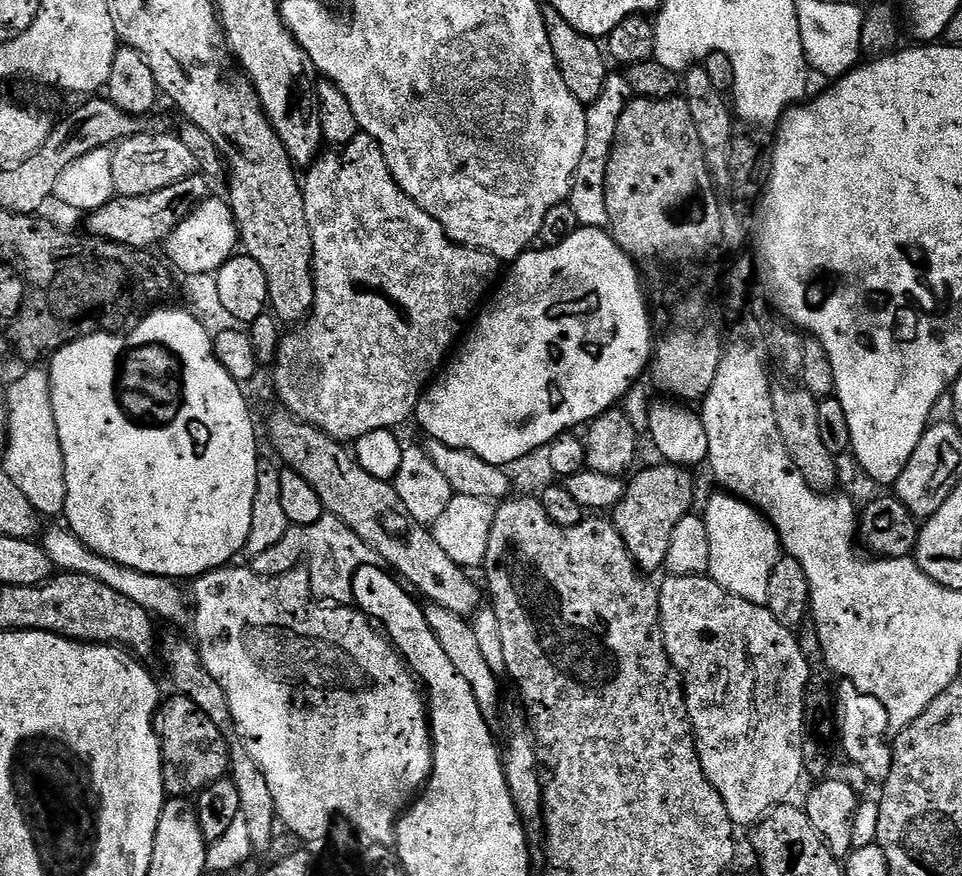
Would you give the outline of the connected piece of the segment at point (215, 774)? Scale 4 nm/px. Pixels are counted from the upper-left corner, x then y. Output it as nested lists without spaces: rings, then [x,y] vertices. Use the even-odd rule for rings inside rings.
[[[172,694],[169,700],[167,697],[161,703],[156,714],[156,734],[160,737],[162,750],[164,791],[169,797],[195,797],[203,788],[209,788],[229,775],[226,738],[218,734],[218,726],[214,726],[214,722],[210,722],[190,698]]]

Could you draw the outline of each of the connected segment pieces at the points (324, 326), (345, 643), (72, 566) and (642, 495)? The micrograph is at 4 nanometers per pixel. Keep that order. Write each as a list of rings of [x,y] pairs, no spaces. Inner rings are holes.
[[[361,134],[339,150],[325,151],[317,156],[307,172],[308,177],[303,177],[302,180],[302,191],[306,222],[310,226],[310,238],[312,239],[314,302],[307,319],[295,330],[289,331],[292,332],[289,336],[284,334],[279,337],[274,363],[271,365],[271,368],[273,367],[272,384],[276,387],[277,398],[285,404],[281,405],[295,419],[314,426],[337,442],[354,442],[368,432],[383,428],[396,430],[399,429],[398,426],[403,420],[411,421],[413,419],[416,405],[424,395],[426,385],[437,375],[438,369],[445,363],[446,357],[449,355],[447,352],[451,350],[452,343],[454,343],[454,348],[457,341],[461,339],[466,325],[473,319],[474,313],[481,307],[482,301],[489,295],[493,285],[497,283],[496,271],[502,268],[502,264],[488,252],[480,252],[476,248],[465,248],[462,244],[452,243],[451,238],[442,230],[438,221],[430,214],[426,214],[426,210],[422,210],[397,186],[396,179],[388,169],[386,158],[382,154],[378,142],[374,142],[374,138]]]
[[[225,566],[214,572],[207,572],[204,576],[195,577],[193,584],[196,585],[193,586],[192,592],[190,588],[190,600],[194,605],[194,615],[190,624],[196,627],[195,643],[198,645],[200,660],[206,666],[206,670],[210,670],[214,682],[218,682],[222,690],[226,690],[226,702],[230,702],[234,726],[246,750],[250,750],[250,758],[254,758],[262,774],[266,774],[266,783],[270,785],[270,794],[276,803],[279,823],[283,827],[285,824],[298,839],[305,840],[308,844],[323,845],[328,838],[324,827],[327,815],[332,812],[344,812],[345,816],[355,820],[374,840],[387,841],[396,838],[397,820],[415,801],[418,793],[427,784],[428,777],[432,775],[432,734],[428,722],[426,696],[411,668],[404,663],[403,656],[377,631],[373,621],[355,607],[321,606],[316,602],[308,604],[310,592],[306,587],[303,571],[293,570],[284,576],[260,576],[253,572],[251,567],[236,567]]]
[[[67,527],[52,528],[47,532],[48,529],[43,533],[42,543],[46,554],[60,572],[77,572],[90,578],[98,578],[98,582],[110,586],[110,590],[130,598],[130,602],[138,602],[138,606],[142,606],[142,610],[146,610],[148,615],[157,621],[165,620],[168,624],[180,624],[184,619],[184,623],[189,619],[190,604],[186,599],[185,589],[183,592],[176,585],[179,583],[175,579],[158,574],[142,574],[142,570],[127,568],[118,562],[102,558],[97,552],[87,548]]]
[[[656,462],[653,468],[638,472],[627,481],[624,497],[611,509],[610,519],[622,542],[626,542],[626,550],[630,550],[636,567],[645,574],[652,574],[655,568],[664,568],[674,526],[678,526],[678,522],[682,522],[682,518],[693,511],[696,484],[692,481],[693,473],[679,464]]]

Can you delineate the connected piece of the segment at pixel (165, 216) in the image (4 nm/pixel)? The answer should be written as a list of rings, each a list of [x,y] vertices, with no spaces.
[[[199,174],[188,176],[184,180],[174,182],[162,190],[154,190],[145,196],[116,196],[106,206],[98,210],[87,213],[87,231],[97,240],[108,240],[111,244],[121,244],[127,248],[139,248],[141,250],[155,249],[155,244],[163,245],[167,241],[168,235],[172,233],[178,225],[185,220],[191,212],[197,208],[204,200],[209,199],[209,181]]]

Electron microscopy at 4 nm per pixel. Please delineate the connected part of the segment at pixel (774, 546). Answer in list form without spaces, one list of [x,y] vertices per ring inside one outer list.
[[[723,490],[709,498],[702,519],[710,534],[710,579],[746,602],[767,605],[770,574],[782,555],[776,528],[758,509]]]

